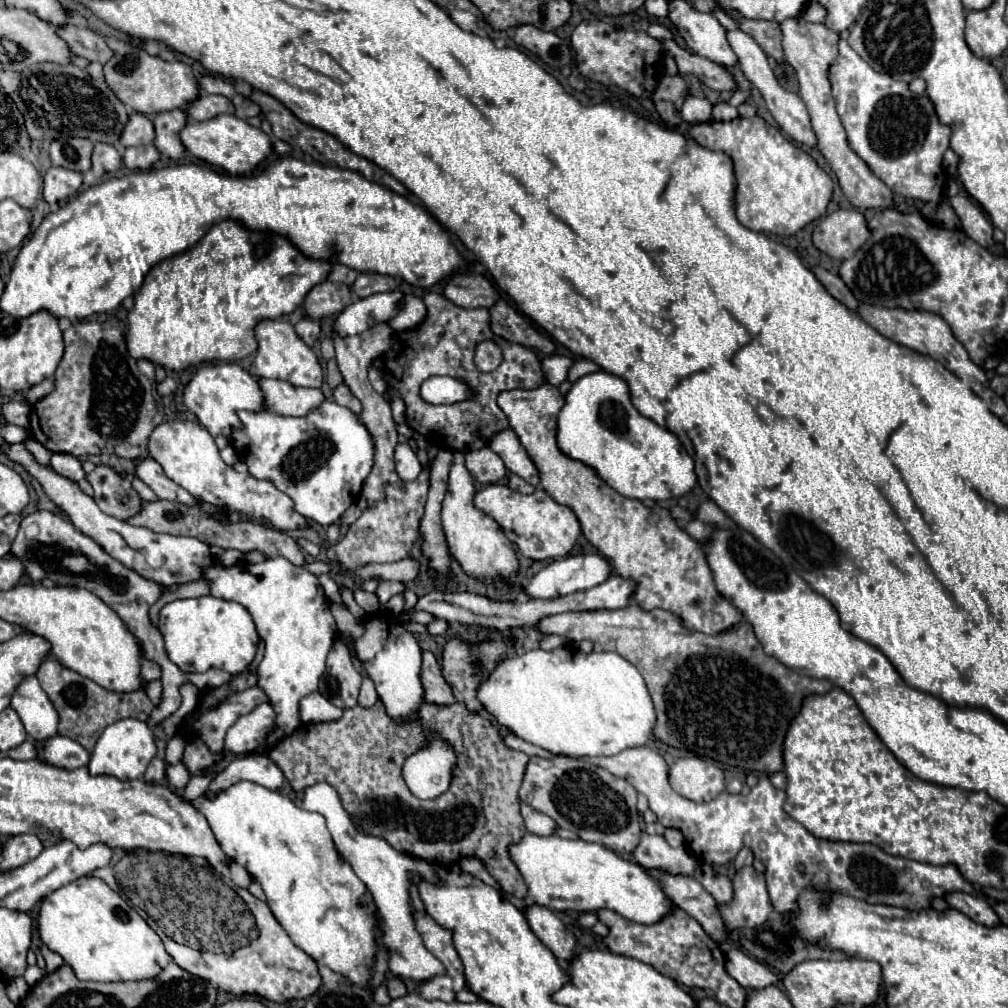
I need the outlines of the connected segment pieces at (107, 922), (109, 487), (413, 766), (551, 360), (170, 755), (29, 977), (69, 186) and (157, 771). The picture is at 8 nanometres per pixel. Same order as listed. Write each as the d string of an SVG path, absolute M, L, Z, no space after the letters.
M94 876L74 880L48 894L40 906L38 932L44 944L72 966L78 980L150 980L172 962L172 956L164 950L164 942L148 922L104 880Z
M96 466L86 480L94 488L98 508L118 520L128 520L142 510L142 498L134 490L132 480L120 476L112 466Z
M430 734L426 748L405 760L402 776L414 796L422 800L438 798L448 790L456 762L458 754L452 744Z
M546 356L542 360L544 378L554 386L558 386L566 380L570 366L572 366L572 358L566 358L566 356Z
M180 736L170 738L170 742L168 742L168 746L166 746L166 762L168 762L168 764L178 764L178 762L182 760L184 746L186 746L186 742L184 742Z
M28 966L26 972L24 972L24 980L28 982L28 986L34 986L34 984L38 984L42 980L44 974L46 974L46 970L42 970L38 966Z
M50 168L44 176L44 188L42 188L42 198L48 204L56 204L56 202L64 202L70 196L74 196L78 192L78 188L82 186L82 174L80 172L72 172L66 168Z
M154 758L154 760L148 764L148 770L146 770L146 774L144 774L144 780L158 784L158 782L162 782L164 778L166 778L166 762L160 760L160 758Z

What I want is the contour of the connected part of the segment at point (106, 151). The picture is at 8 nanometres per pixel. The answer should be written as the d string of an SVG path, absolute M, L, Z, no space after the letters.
M96 144L92 154L92 172L100 178L108 172L116 172L122 166L122 156L110 144Z

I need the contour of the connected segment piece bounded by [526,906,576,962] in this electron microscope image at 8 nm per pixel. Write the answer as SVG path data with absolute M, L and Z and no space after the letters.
M528 906L526 918L532 932L538 936L538 940L546 948L550 948L558 960L568 962L574 958L576 938L572 932L566 930L566 926L560 922L560 918L552 910L540 908L540 906Z

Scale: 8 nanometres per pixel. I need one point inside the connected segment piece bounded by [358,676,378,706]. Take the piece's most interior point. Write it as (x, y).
(367, 691)

